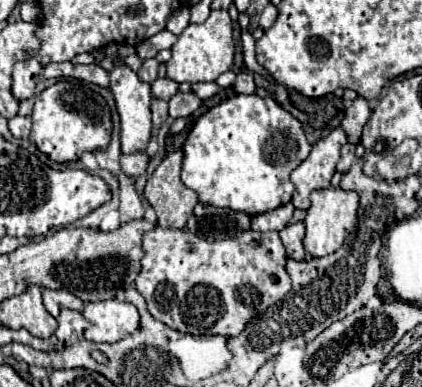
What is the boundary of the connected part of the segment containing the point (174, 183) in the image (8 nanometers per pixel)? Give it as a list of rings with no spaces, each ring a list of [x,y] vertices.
[[[181,149],[169,153],[145,185],[145,199],[155,209],[157,223],[161,227],[183,229],[187,217],[197,205],[197,193],[185,187],[179,179],[181,161],[183,161]]]

